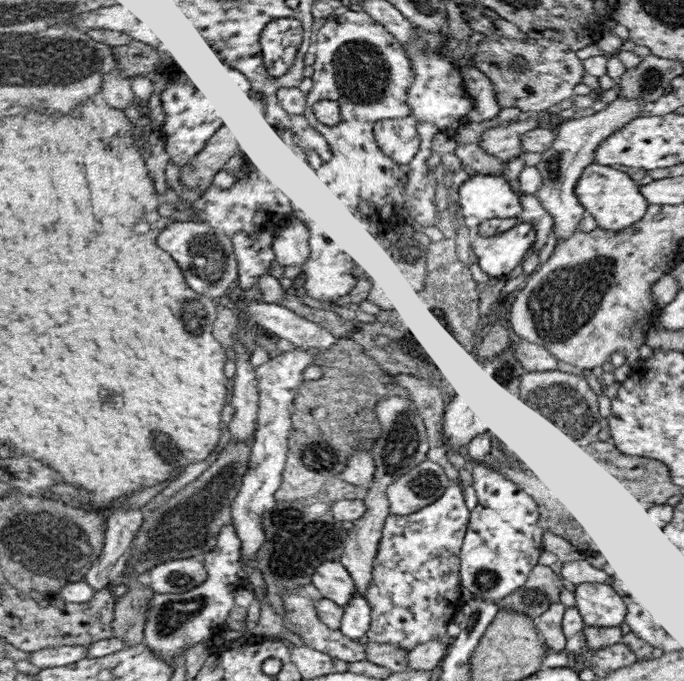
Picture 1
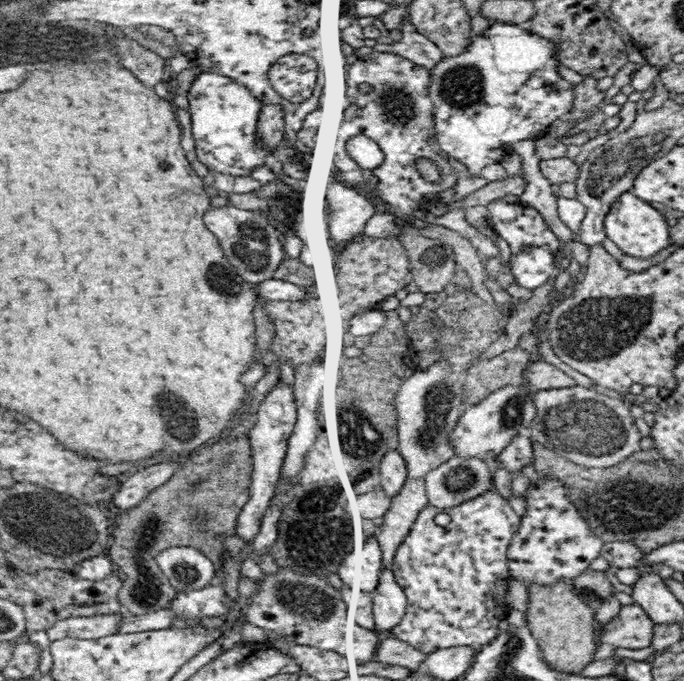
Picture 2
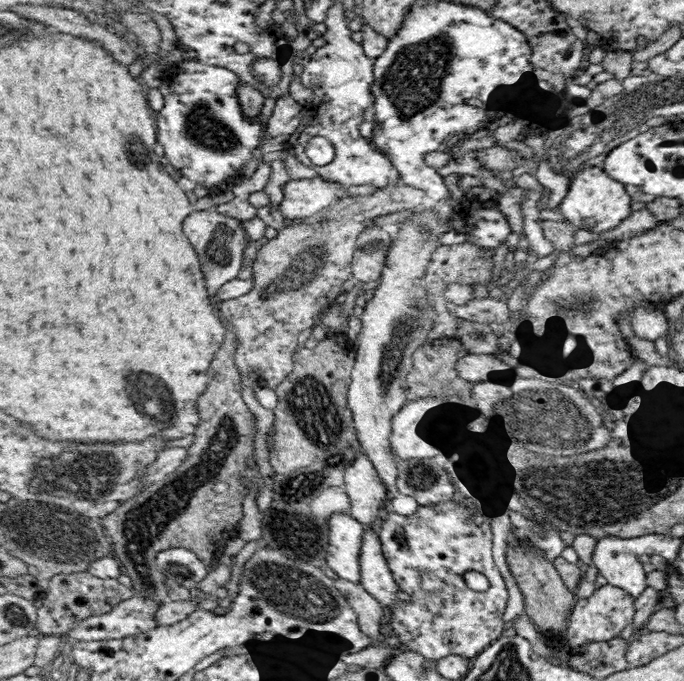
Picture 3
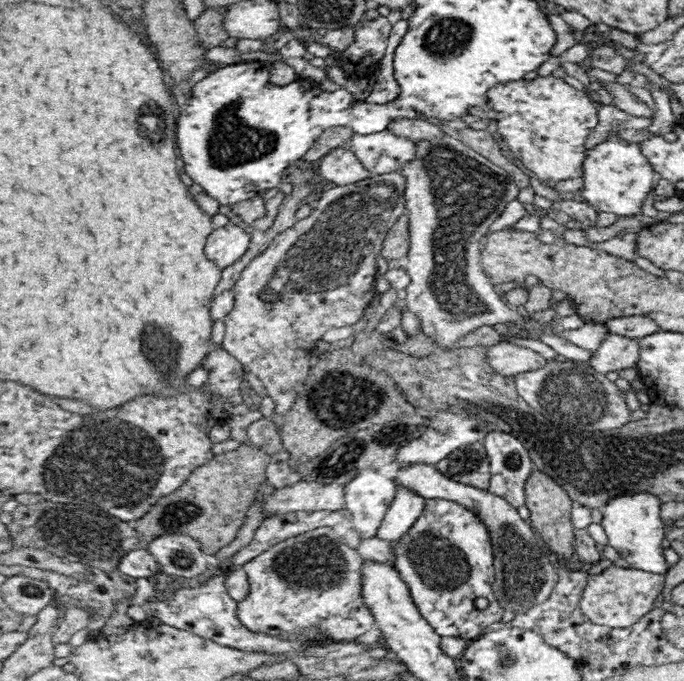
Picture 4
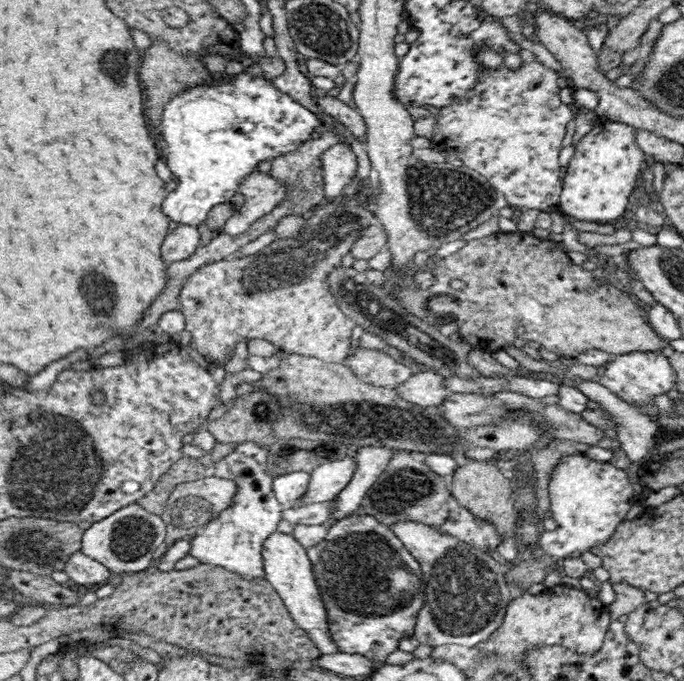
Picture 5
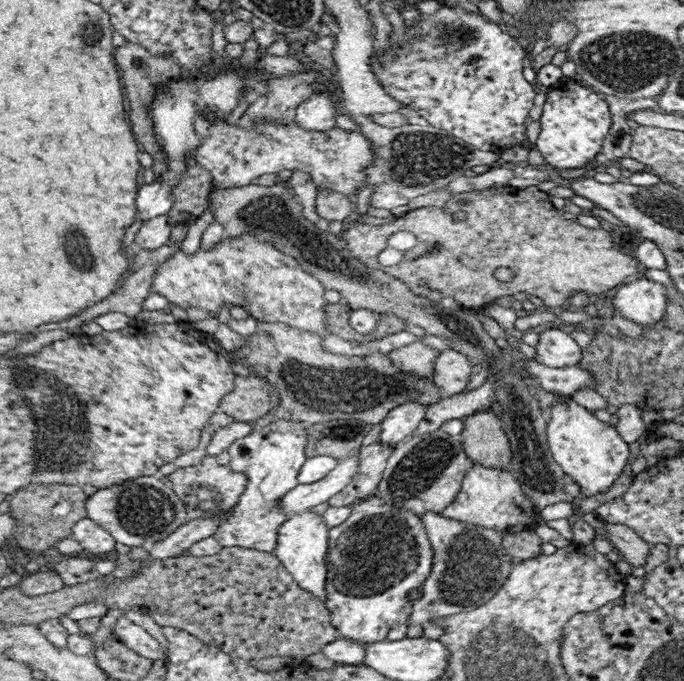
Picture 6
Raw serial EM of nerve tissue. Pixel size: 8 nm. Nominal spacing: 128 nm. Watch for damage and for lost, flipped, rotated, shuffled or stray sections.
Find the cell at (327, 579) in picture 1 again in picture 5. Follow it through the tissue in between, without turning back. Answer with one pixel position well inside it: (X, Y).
(290, 488)

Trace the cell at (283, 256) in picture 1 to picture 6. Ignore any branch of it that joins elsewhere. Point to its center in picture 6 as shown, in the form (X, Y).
(318, 114)

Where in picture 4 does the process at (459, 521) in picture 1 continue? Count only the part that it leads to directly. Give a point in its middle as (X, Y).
(449, 558)

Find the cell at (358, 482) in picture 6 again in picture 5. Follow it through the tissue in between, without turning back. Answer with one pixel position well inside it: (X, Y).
(320, 514)

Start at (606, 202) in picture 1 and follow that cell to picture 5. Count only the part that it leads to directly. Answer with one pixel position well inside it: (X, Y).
(607, 165)

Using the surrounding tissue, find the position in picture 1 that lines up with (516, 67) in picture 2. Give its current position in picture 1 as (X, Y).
(473, 31)

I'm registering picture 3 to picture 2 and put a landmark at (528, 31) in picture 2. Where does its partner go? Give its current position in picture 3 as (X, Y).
(482, 20)

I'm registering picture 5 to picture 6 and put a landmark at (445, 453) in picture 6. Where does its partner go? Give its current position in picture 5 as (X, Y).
(426, 486)

